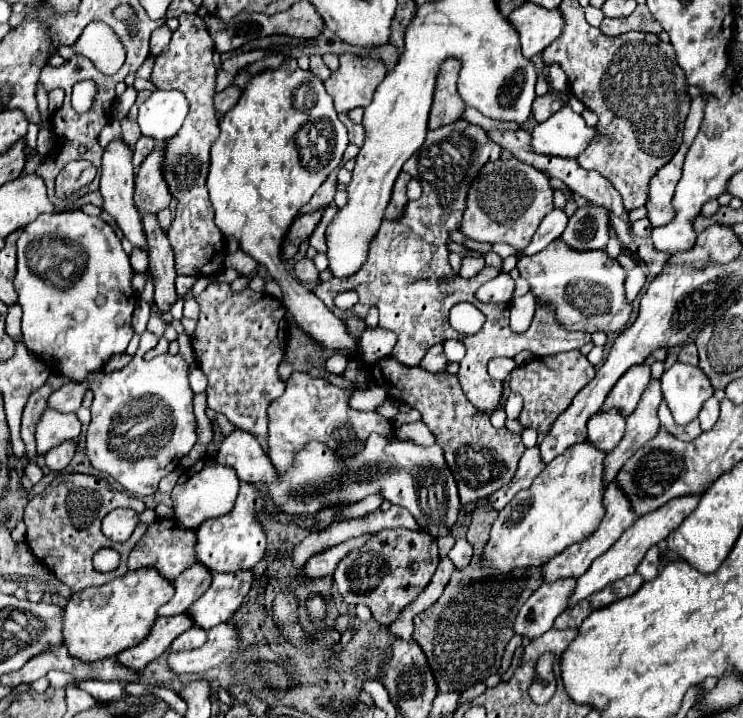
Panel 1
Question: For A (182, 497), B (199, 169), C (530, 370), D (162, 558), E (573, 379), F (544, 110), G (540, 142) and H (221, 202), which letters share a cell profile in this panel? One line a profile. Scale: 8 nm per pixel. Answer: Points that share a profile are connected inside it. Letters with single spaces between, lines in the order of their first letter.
A
B
C E
D
F
G
H

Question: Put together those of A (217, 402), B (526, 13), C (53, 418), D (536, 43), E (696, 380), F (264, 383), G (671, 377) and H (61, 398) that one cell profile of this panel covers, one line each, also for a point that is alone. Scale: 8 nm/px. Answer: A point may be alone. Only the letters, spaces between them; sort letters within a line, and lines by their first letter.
A F
B D
C
E G
H

